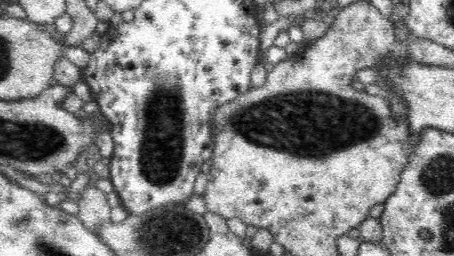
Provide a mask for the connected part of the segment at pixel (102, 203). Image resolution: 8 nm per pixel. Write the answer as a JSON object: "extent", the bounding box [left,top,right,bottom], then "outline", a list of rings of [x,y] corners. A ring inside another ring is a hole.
{"extent":[78,184,111,235],"outline":[[[93,184],[81,191],[78,202],[78,217],[92,233],[97,235],[100,226],[110,219],[111,207],[107,201],[107,194],[97,189]]]}

